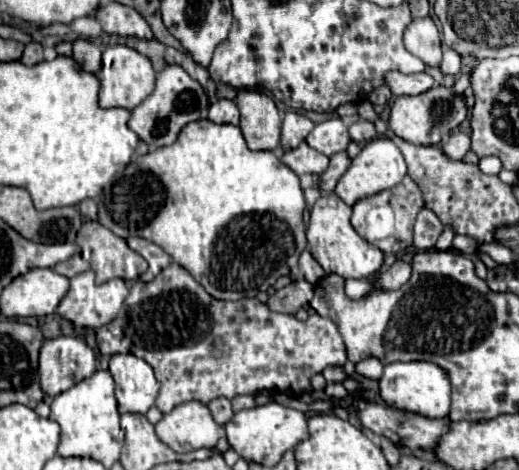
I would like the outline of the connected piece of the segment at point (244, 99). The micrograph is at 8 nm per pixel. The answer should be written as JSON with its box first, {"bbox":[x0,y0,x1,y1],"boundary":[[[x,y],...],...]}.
{"bbox":[234,91,280,151],"boundary":[[[240,91],[234,99],[240,109],[240,129],[252,151],[278,149],[280,145],[280,125],[276,103],[258,91]]]}

